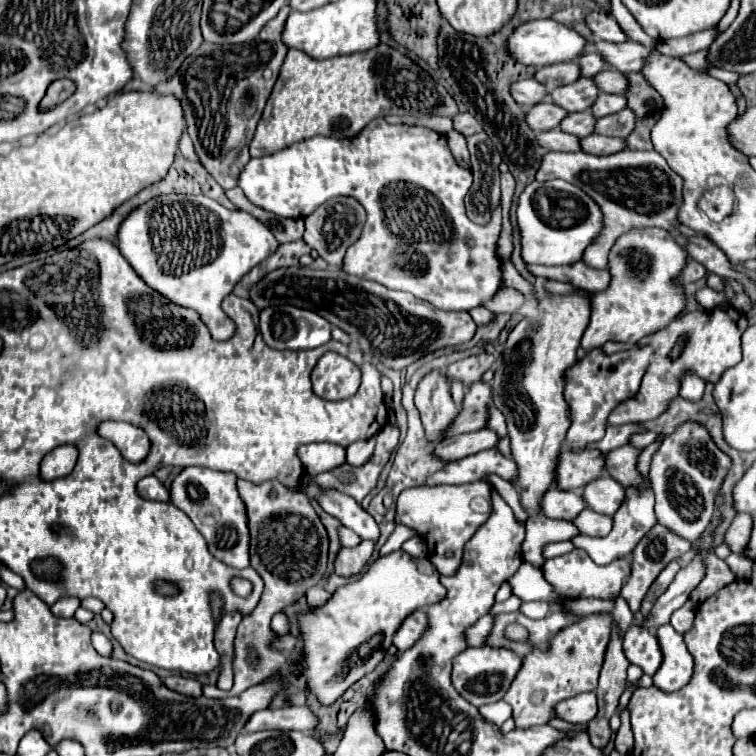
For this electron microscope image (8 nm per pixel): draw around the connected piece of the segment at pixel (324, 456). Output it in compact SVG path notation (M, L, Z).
M316 442L308 446L300 446L298 457L308 474L320 474L346 462L344 448L340 444L330 444L330 442Z

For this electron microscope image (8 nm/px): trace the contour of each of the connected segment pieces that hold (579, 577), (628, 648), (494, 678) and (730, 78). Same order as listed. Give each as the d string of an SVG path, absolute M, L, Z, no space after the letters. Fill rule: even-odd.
M574 548L568 554L550 558L542 566L542 574L546 582L552 584L554 592L568 598L598 598L598 600L616 600L620 596L620 590L624 586L624 580L630 576L630 564L624 558L616 558L606 566L594 564L594 560L584 552L582 548Z
M632 624L624 636L624 654L630 664L636 664L644 670L644 674L654 674L662 662L662 652L658 640L652 632L636 628Z
M488 646L466 648L452 660L452 686L456 688L456 692L460 692L462 698L466 698L476 708L490 702L498 702L506 694L520 664L522 658L504 648L502 650L492 650Z
M710 68L710 76L722 80L724 84L736 84L738 82L738 74L736 72L726 71L726 70L716 70L716 68Z

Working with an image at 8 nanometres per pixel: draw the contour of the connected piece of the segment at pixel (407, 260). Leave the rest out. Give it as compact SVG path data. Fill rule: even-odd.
M384 118L372 120L358 136L348 140L332 140L316 136L302 142L298 150L282 150L282 156L252 158L238 178L238 186L246 198L264 210L286 218L302 218L312 214L328 196L352 196L366 210L366 224L358 242L354 242L344 258L342 270L364 280L376 280L392 290L404 290L430 302L440 310L470 310L490 300L500 284L500 260L496 256L496 240L501 231L501 206L492 212L488 224L474 224L464 212L464 196L472 186L472 172L456 162L444 134L424 126L388 124Z

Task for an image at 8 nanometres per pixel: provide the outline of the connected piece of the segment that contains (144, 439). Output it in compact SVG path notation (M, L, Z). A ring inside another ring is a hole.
M102 422L98 428L100 434L110 440L128 462L142 462L150 452L150 438L142 428L136 428L128 422Z

